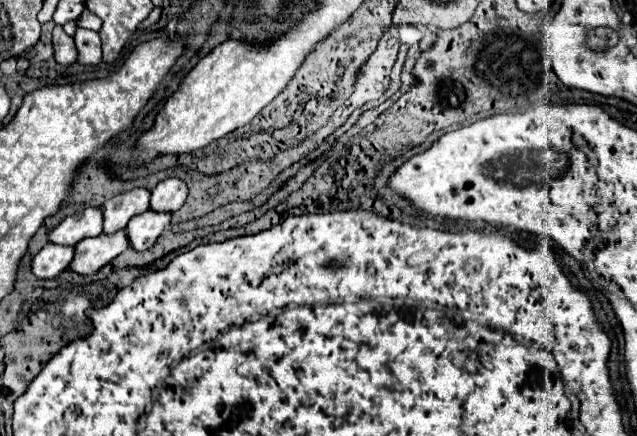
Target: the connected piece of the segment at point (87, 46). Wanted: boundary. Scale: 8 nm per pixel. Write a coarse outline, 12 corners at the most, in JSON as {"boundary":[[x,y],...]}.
{"boundary":[[77,28],[75,44],[81,66],[101,62],[97,32]]}

